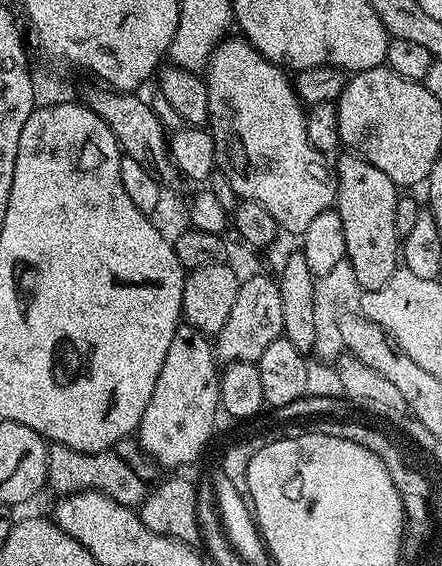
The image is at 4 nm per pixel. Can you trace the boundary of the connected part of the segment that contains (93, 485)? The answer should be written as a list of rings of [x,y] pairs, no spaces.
[[[126,439],[117,448],[105,449],[99,453],[81,453],[67,445],[51,444],[48,448],[48,475],[46,476],[49,488],[55,489],[55,494],[68,493],[102,493],[116,503],[131,507],[141,506],[150,495],[155,484],[155,466],[149,457],[142,451],[137,440]]]

